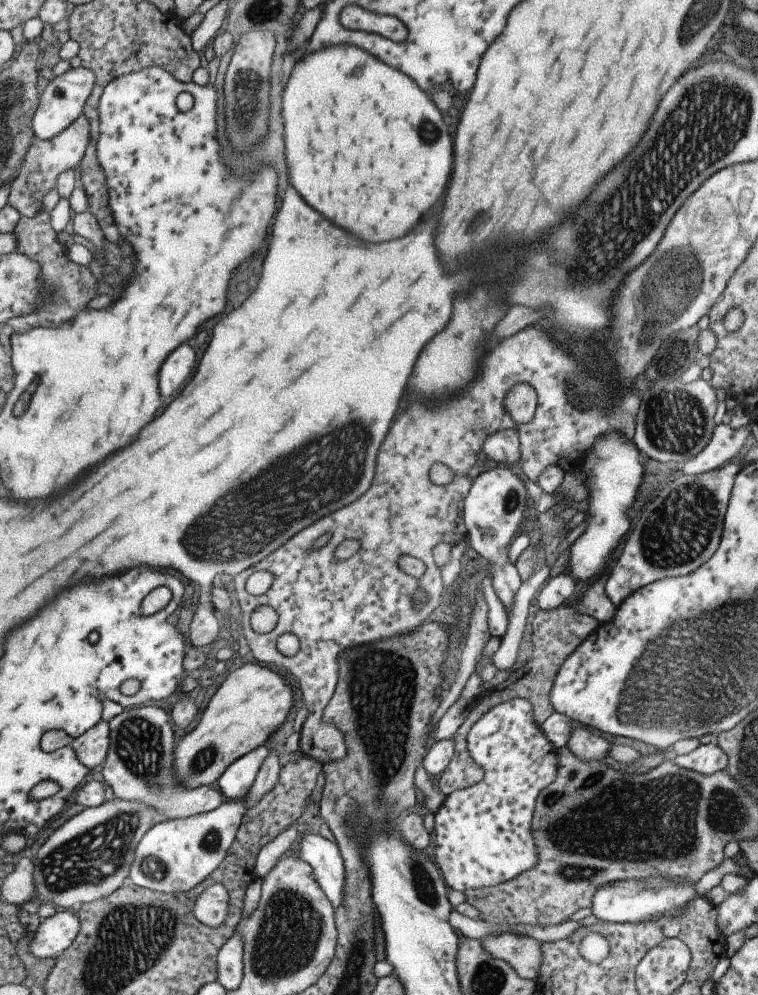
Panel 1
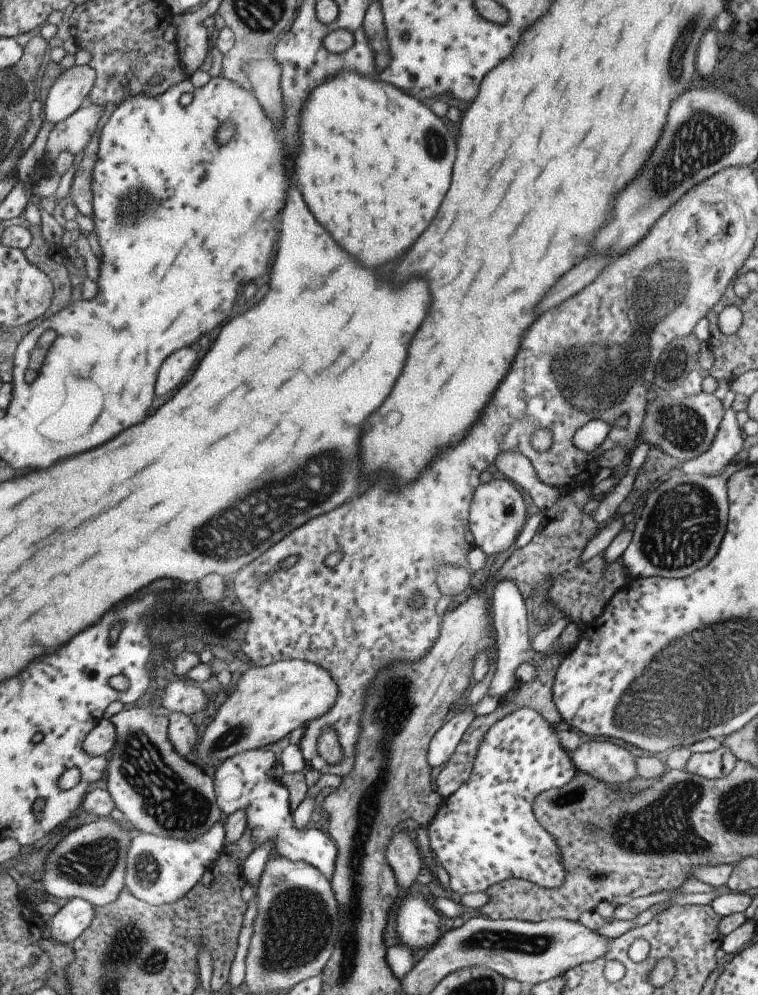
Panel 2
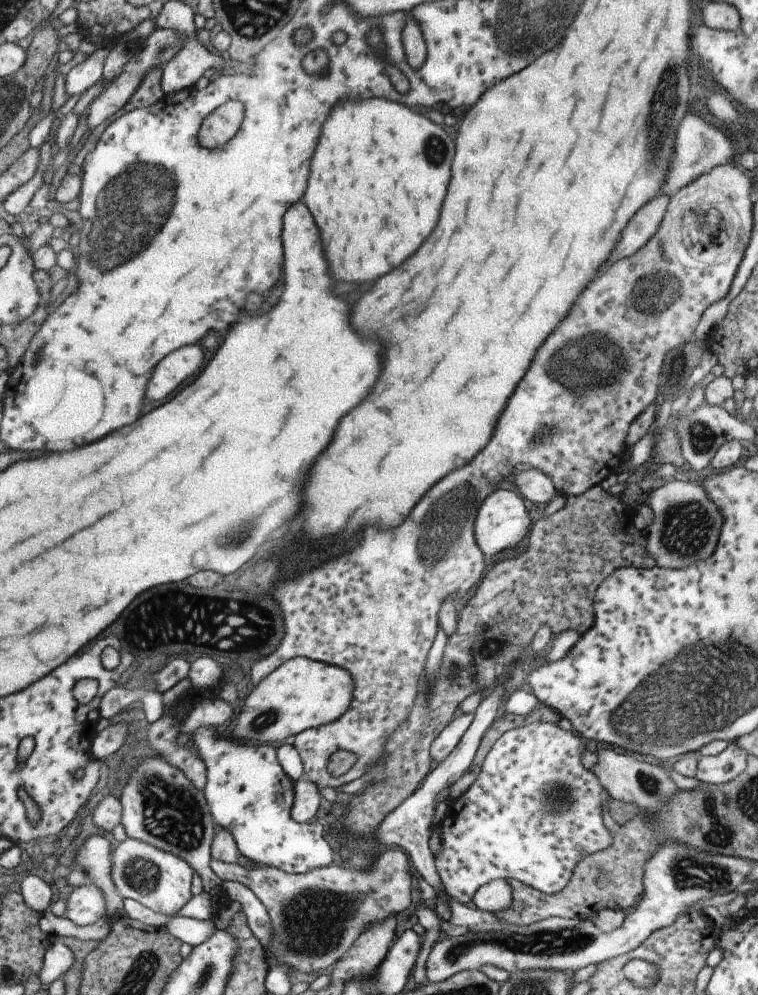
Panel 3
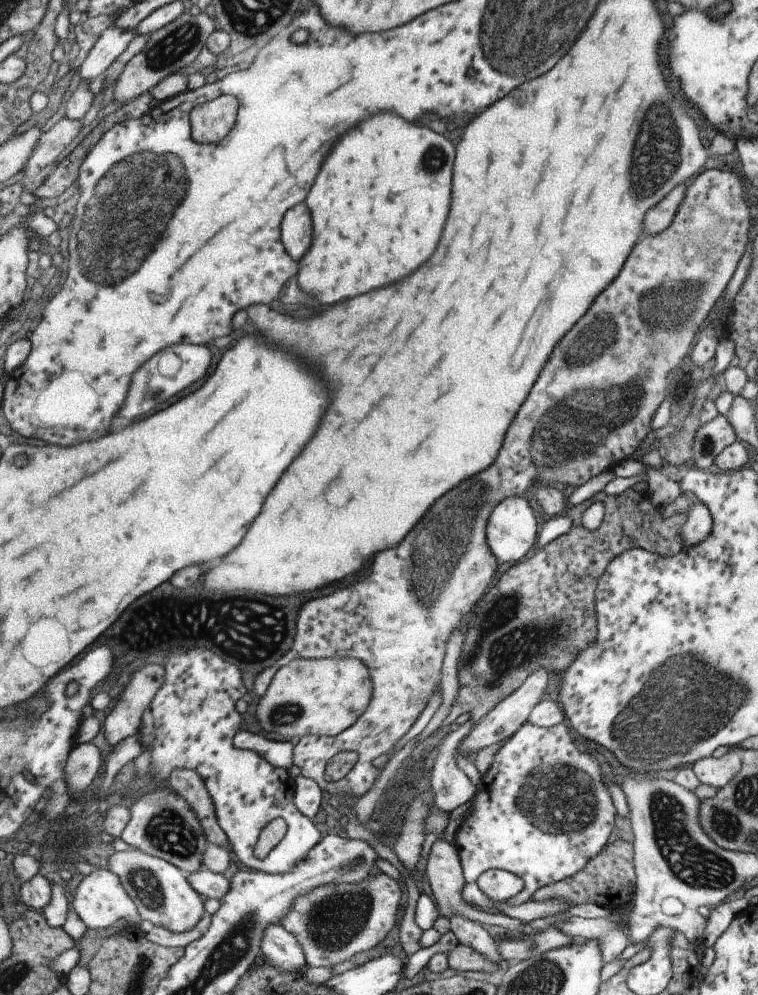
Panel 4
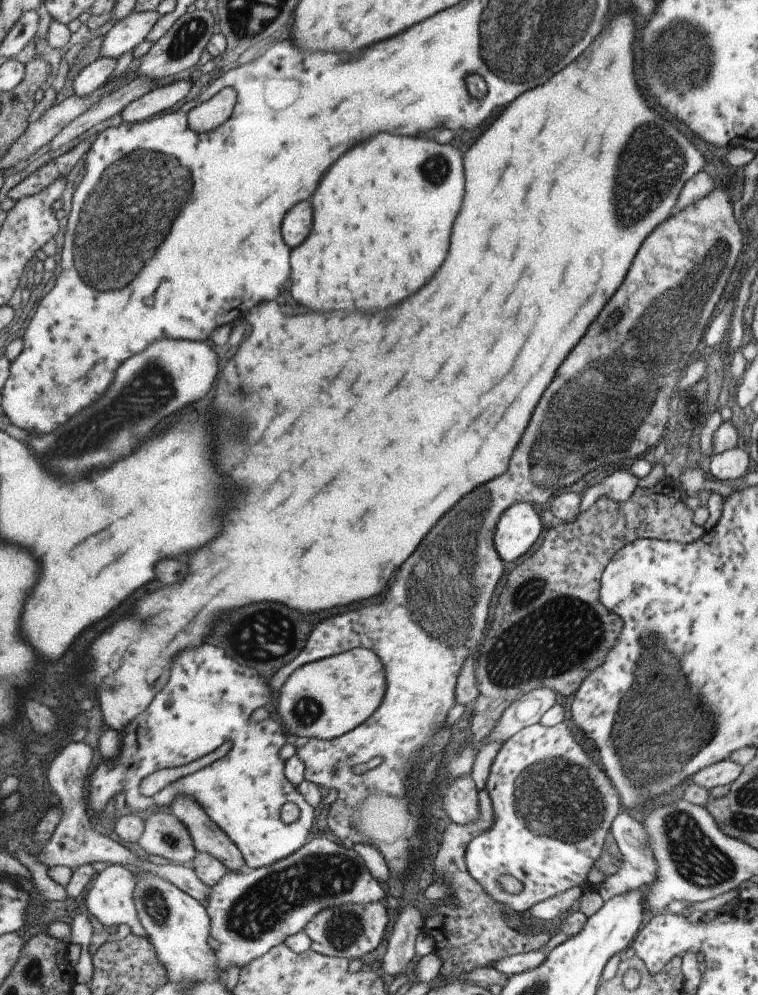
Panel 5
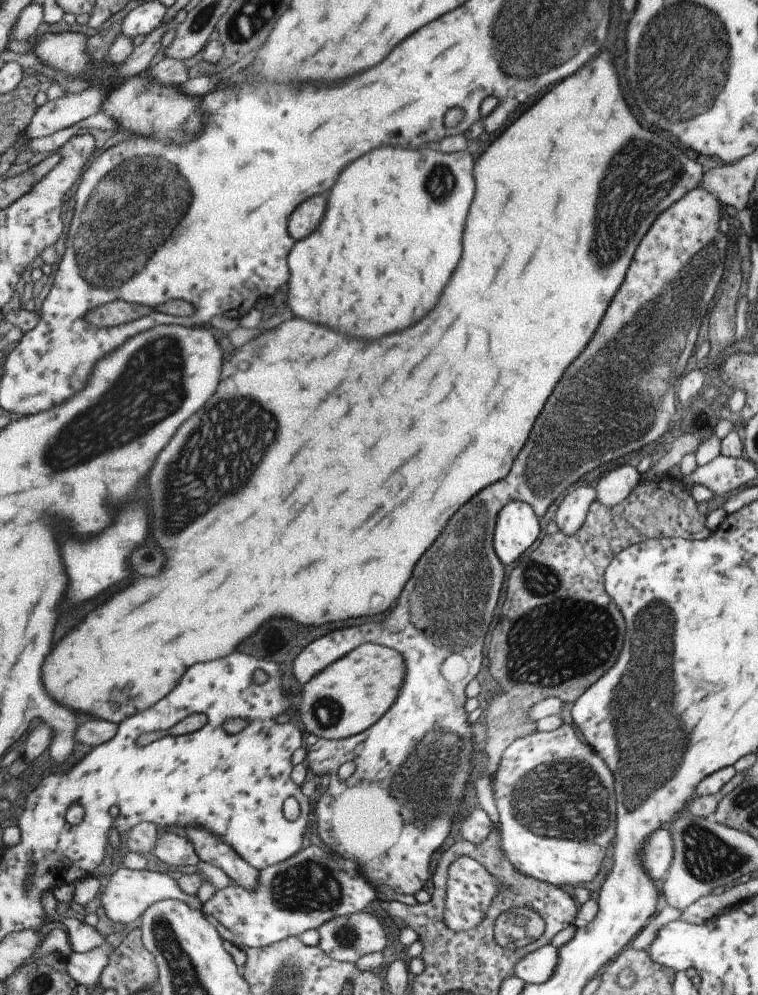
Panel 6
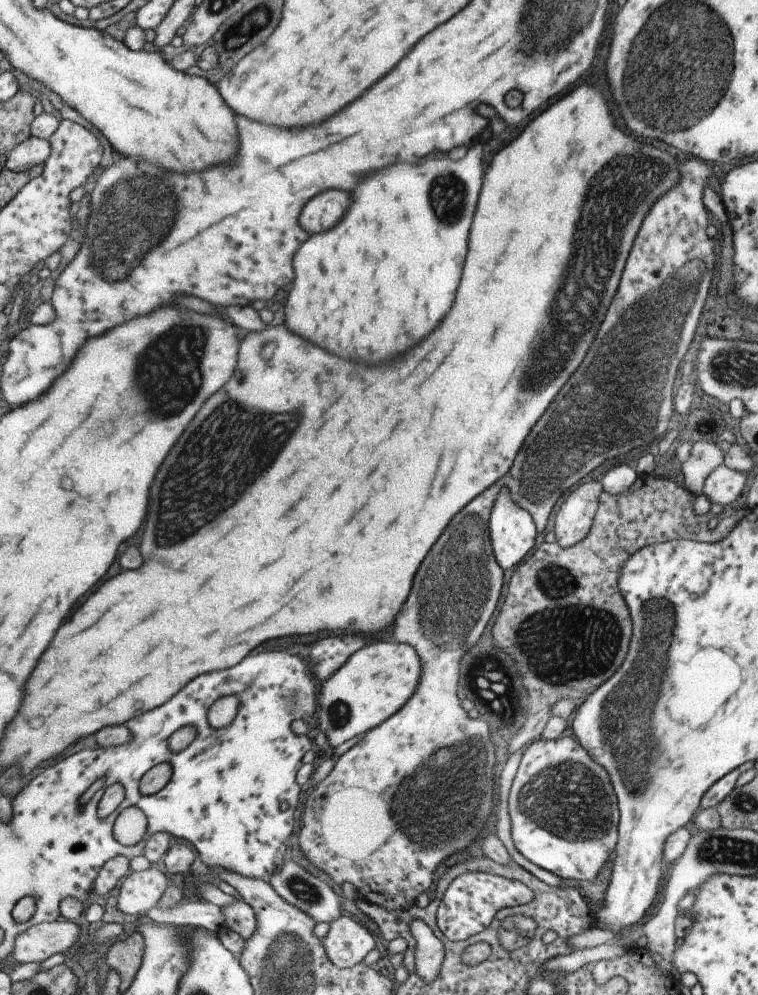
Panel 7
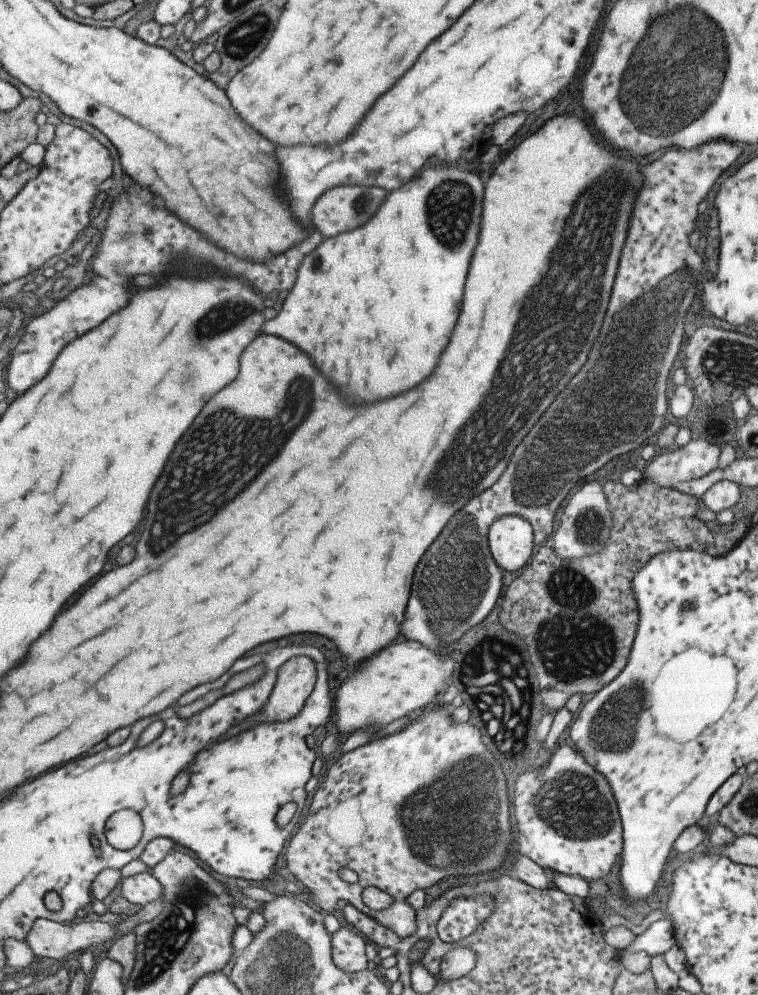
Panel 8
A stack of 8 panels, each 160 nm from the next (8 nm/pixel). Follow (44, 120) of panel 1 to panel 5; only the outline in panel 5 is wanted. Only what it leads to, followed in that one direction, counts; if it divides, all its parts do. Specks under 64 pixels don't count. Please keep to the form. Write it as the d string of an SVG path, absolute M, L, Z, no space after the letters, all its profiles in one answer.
M157 10L132 12L115 24L101 40L101 58L118 58L137 48L149 37L155 24L162 18Z

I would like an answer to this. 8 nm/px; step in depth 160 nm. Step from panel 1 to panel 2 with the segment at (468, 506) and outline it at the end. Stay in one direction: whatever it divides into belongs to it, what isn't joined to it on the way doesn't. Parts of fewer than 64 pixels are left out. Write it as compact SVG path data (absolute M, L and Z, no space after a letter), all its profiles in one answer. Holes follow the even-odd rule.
M492 479L488 482L480 482L473 490L471 502L467 508L467 524L473 538L473 545L486 556L497 554L501 559L526 522L525 509L525 502L519 490L510 481ZM499 580L493 588L493 592L491 592L491 606L494 614L493 629L495 630L494 636L496 636L494 642L496 659L495 672L493 672L493 678L491 678L491 684L489 684L486 694L491 698L502 700L504 695L517 683L514 676L515 668L524 663L535 667L543 660L545 653L539 654L531 648L527 636L527 620L521 616L523 599L519 590L517 590L517 586L515 586L515 582Z

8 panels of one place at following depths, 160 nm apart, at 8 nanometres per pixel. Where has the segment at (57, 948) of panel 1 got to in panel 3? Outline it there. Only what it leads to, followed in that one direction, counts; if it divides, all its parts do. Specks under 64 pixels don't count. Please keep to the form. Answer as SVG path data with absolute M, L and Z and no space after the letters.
M95 884L75 889L68 898L65 918L81 927L95 924L97 920L107 916L103 898L105 898L103 890Z

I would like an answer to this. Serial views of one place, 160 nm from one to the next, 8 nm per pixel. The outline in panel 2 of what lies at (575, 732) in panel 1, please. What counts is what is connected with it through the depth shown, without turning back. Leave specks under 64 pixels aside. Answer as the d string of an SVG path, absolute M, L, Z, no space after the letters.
M590 740L567 752L573 767L605 784L623 784L635 778L633 756L607 740Z

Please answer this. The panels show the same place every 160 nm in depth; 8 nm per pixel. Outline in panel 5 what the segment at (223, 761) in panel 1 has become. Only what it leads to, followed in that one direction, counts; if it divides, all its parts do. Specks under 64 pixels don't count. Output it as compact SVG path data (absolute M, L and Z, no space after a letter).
M352 649L297 668L279 692L277 713L292 736L333 740L375 713L383 692L385 676L375 652Z

